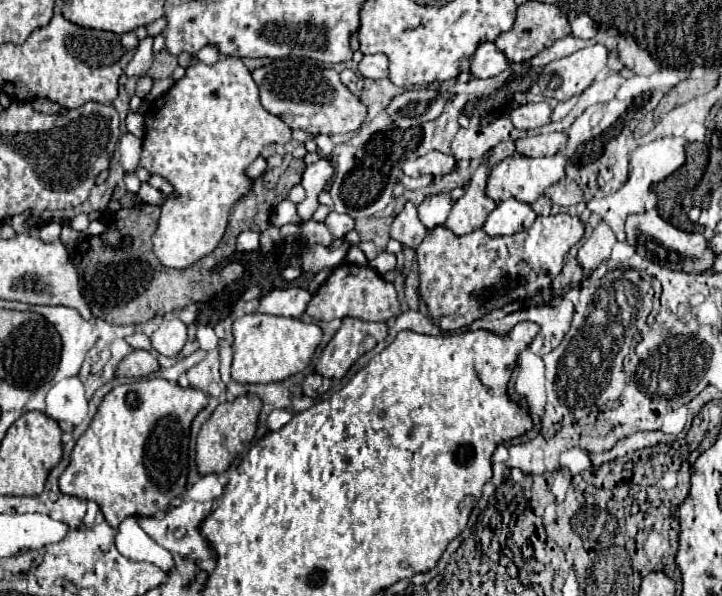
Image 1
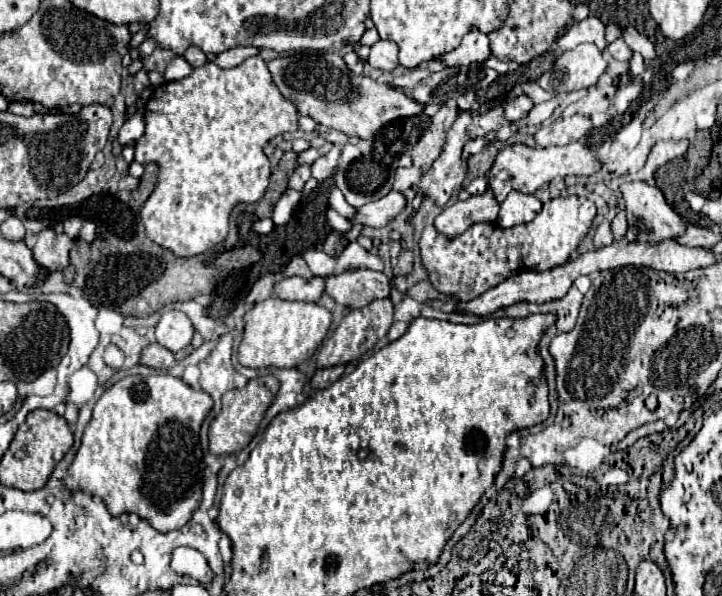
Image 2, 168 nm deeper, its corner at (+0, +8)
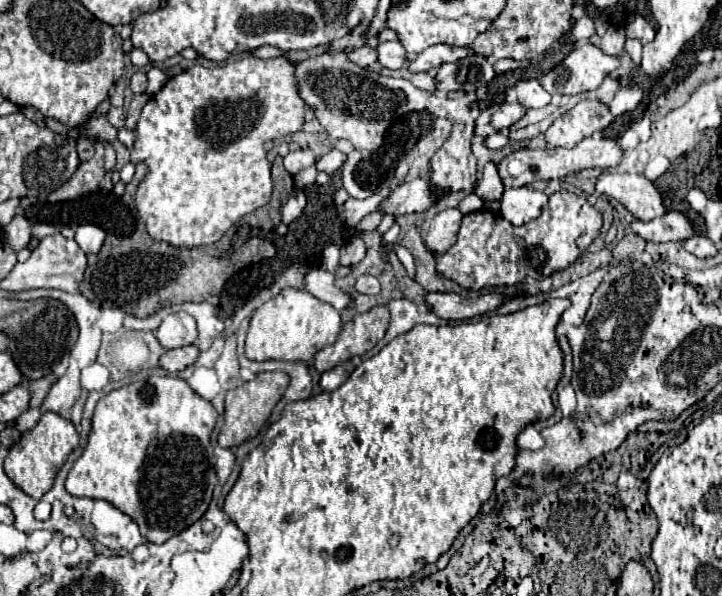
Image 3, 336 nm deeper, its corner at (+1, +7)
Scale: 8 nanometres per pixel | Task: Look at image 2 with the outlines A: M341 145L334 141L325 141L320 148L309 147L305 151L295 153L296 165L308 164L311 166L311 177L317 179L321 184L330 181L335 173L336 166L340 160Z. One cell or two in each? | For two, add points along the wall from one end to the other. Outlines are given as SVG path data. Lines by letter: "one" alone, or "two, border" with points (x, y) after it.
A: two, border (335, 144), (329, 151), (320, 155), (310, 165)

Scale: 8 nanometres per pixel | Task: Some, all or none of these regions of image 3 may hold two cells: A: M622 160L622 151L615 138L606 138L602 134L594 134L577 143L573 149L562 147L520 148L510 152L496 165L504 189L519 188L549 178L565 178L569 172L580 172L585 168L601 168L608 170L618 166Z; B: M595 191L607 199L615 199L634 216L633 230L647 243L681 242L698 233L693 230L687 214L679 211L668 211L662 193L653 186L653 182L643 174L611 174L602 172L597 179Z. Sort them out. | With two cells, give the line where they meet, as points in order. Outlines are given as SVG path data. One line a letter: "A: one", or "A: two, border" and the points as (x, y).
A: one
B: two, border (667, 210), (662, 216), (647, 221), (634, 219)

